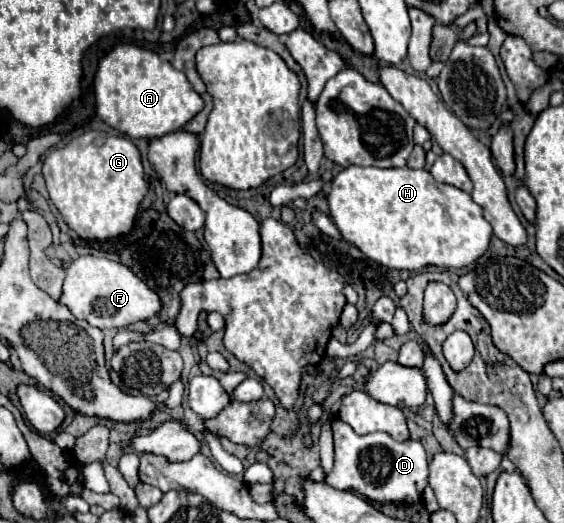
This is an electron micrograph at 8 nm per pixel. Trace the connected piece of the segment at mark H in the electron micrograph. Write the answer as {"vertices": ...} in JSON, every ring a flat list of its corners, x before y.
{"vertices":[[348,166,332,178,326,200,342,238,386,268,464,268,486,252,492,236,492,226,472,196,438,184,428,170]]}

